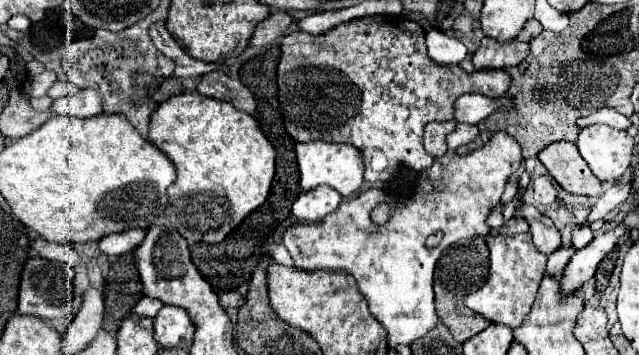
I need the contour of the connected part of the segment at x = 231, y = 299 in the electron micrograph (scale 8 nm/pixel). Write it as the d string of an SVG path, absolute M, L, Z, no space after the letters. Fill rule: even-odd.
M236 290L220 294L220 304L224 308L240 308L240 306L244 306L244 302L246 302L246 298L240 292L236 292Z

